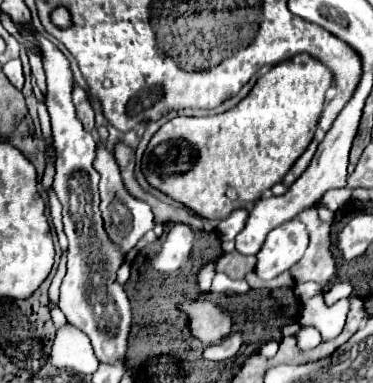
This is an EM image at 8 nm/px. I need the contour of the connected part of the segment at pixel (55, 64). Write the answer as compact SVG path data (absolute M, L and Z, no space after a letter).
M32 21L28 23L30 33L36 37L38 45L40 45L40 53L42 53L42 63L44 63L44 73L46 73L46 81L48 81L48 97L46 97L46 107L50 113L50 121L52 121L52 137L54 137L54 147L56 147L56 177L54 177L54 191L58 193L58 199L64 207L62 215L64 215L64 233L70 241L68 247L68 273L62 281L60 287L60 309L66 315L66 319L82 329L94 347L94 355L100 363L116 363L126 359L126 351L128 351L128 333L130 333L130 321L132 321L132 311L130 311L130 301L128 295L124 291L124 287L116 281L116 271L120 269L120 265L124 263L124 253L120 251L120 245L116 245L106 229L104 229L104 221L100 217L100 197L98 197L98 171L94 169L94 149L96 149L96 141L92 135L88 135L82 127L82 123L76 117L76 107L72 103L72 89L74 89L74 75L70 71L70 61L64 57L64 53L54 47L46 37L42 37L38 33L38 29L32 25Z

